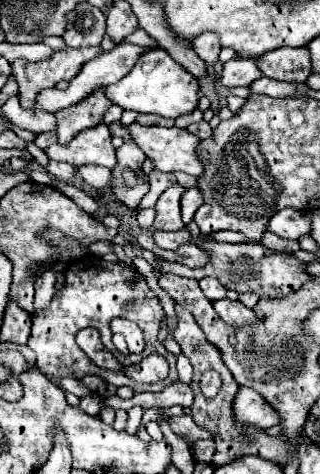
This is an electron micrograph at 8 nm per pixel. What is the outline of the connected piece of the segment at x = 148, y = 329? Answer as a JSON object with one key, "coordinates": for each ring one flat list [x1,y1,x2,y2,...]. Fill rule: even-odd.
{"coordinates":[[87,254,81,260,75,260,67,266,65,270,65,284,61,288,59,294,59,304,49,304,47,308,35,310,32,316,31,336,27,346,37,354,37,362,35,368,41,370,41,374,45,374,51,382,59,384,59,378,77,378,81,380,85,374,95,374,101,376,105,382,113,384,113,386,129,386,133,392,161,392,165,386,177,382,177,370,175,370,175,356,171,352,167,352,159,342,157,342,157,334,161,330,161,320,163,320,165,312,157,300,157,296,151,292,151,288,145,282,145,276,137,274,133,266,127,266,125,262,105,262,99,256],[129,280,135,280,135,286,129,284],[111,318,127,318,131,322,137,322,137,326,143,330,145,334,145,344,147,348,143,350,143,354,129,354,123,356,111,342,111,330,109,330,109,320],[81,328,99,328,105,330,101,332,101,338,107,346,107,350,121,362,121,364,137,364,141,358,149,356,149,354,161,354,167,358,169,366,171,366,171,376,167,376,163,382,155,382,155,384,137,384,133,380,129,380,127,376,123,376,121,372,109,372,103,368,97,368,87,354,75,346,75,334]]}

